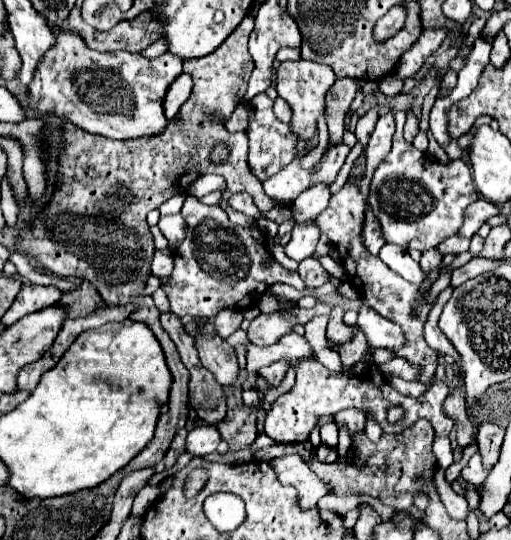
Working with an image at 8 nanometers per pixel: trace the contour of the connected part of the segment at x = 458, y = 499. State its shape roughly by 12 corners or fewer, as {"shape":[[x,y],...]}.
{"shape":[[444,470],[434,472],[434,486],[448,514],[466,520],[468,502],[452,490]]}

